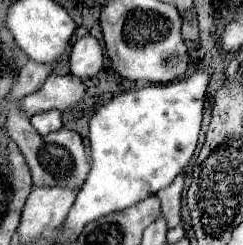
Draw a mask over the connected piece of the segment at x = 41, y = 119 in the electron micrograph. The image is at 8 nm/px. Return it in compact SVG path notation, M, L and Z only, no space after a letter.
M47 110L47 112L35 114L35 116L31 118L31 124L35 126L37 132L49 134L49 132L59 130L59 128L63 126L63 122L61 122L61 112L57 112L57 110Z

